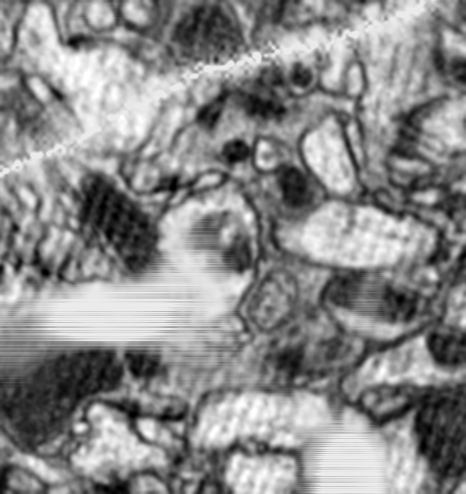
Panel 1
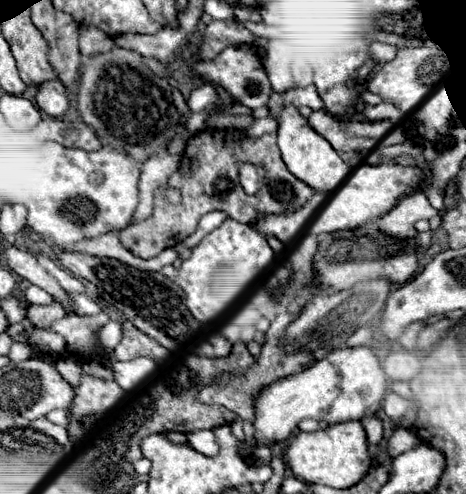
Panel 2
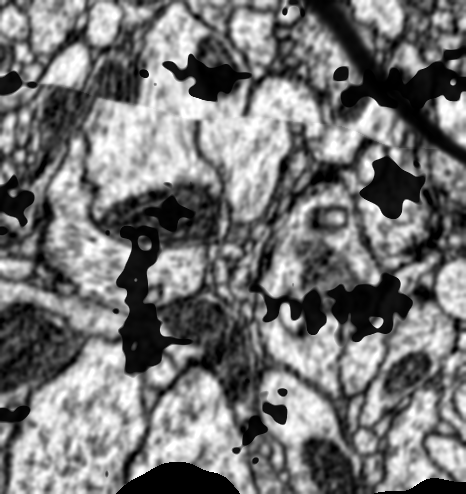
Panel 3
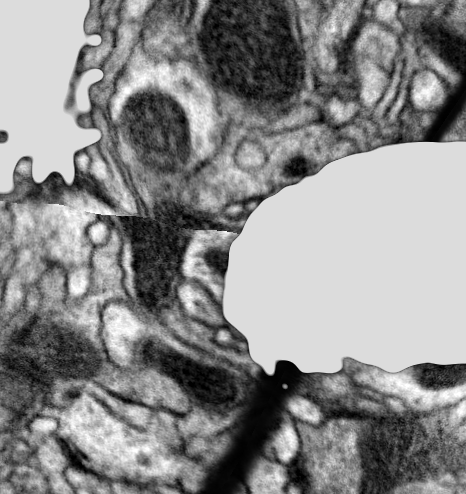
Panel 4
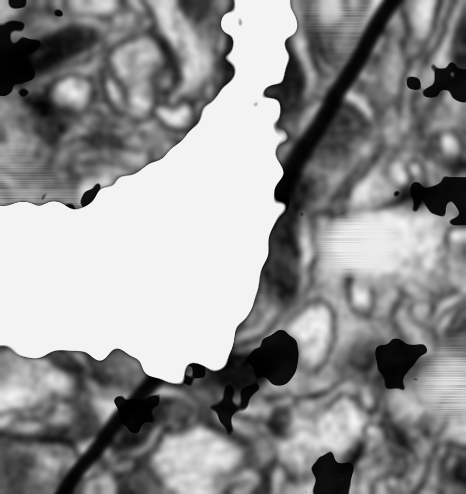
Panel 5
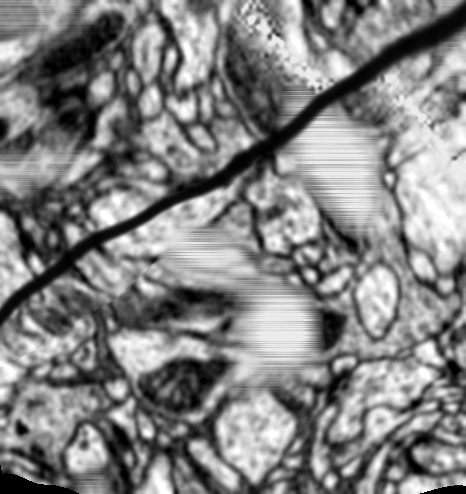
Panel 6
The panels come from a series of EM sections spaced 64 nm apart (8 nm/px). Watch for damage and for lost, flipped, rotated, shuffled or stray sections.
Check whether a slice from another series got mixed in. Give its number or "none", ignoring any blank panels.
3

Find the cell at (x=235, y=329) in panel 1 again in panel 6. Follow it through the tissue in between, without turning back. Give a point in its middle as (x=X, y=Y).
(x=273, y=264)

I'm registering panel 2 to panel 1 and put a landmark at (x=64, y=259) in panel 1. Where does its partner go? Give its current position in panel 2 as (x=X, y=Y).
(x=99, y=345)

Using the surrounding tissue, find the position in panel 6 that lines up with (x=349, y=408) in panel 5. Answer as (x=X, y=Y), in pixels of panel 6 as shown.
(x=416, y=368)

